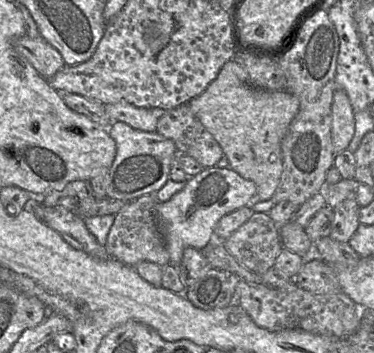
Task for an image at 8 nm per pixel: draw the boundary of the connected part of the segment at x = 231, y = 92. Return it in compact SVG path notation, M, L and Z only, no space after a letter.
M229 60L222 66L221 70L219 71L219 74L210 83L210 85L206 88L206 90L199 96L189 101L188 106L192 111L192 113L198 118L198 120L203 124L203 126L207 129L207 131L214 137L214 139L221 146L224 152L224 156L228 159L229 162L228 167L234 170L236 173L238 173L241 177L247 180L251 180L256 185L256 195L251 200L251 203L256 203L259 201L266 201L271 199L271 197L274 195L277 189L282 174L283 160L282 160L281 142L288 130L290 123L292 122L292 120L294 119L294 117L297 115L299 111L298 98L286 91L269 91L248 84L247 75L243 70L243 68L234 60Z

